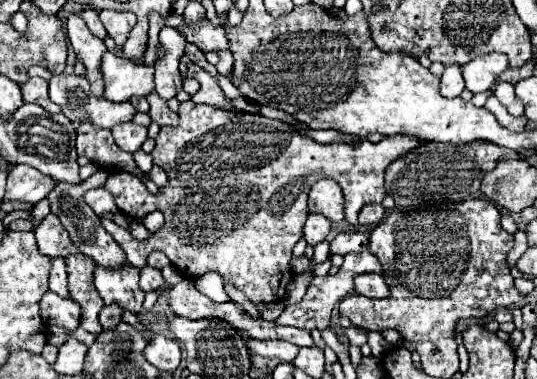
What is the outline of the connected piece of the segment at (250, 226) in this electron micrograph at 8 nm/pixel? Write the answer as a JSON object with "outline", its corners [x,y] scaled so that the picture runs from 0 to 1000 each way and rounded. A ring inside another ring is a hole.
{"outline":[[[339,269],[331,285],[335,332],[331,338],[298,338],[291,359],[291,391],[283,401],[287,427],[298,433],[313,459],[313,485],[298,496],[294,512],[250,507],[250,496],[227,496],[227,454],[205,459],[194,496],[209,507],[216,544],[242,575],[268,575],[272,565],[298,554],[309,575],[309,591],[298,612],[279,617],[272,633],[253,633],[238,607],[223,596],[197,596],[212,633],[231,654],[238,686],[253,702],[268,702],[268,681],[298,660],[317,691],[346,728],[372,734],[391,712],[406,712],[417,744],[432,744],[447,760],[469,802],[480,797],[521,797],[533,776],[533,755],[544,739],[544,654],[562,628],[562,596],[570,580],[570,528],[574,501],[600,464],[626,475],[644,522],[644,580],[655,596],[667,596],[667,559],[685,533],[715,528],[715,459],[730,427],[760,401],[775,396],[790,369],[775,359],[719,359],[704,380],[685,375],[682,364],[663,369],[626,369],[615,380],[592,380],[555,348],[533,343],[529,322],[503,317],[484,301],[451,301],[451,296],[413,296],[387,274]]]}

